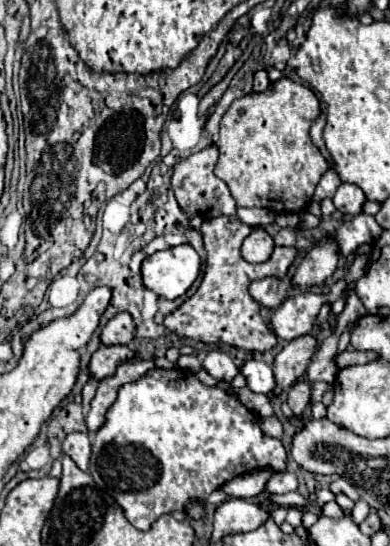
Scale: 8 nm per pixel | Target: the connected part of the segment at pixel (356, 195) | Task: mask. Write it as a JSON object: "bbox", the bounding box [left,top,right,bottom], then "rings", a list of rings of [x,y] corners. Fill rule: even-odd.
{"bbox":[335,183,367,215],"rings":[[[341,183],[335,197],[335,207],[341,211],[341,213],[349,213],[349,215],[359,215],[363,211],[363,203],[367,201],[365,193],[357,187],[357,185],[351,185],[351,183]]]}

